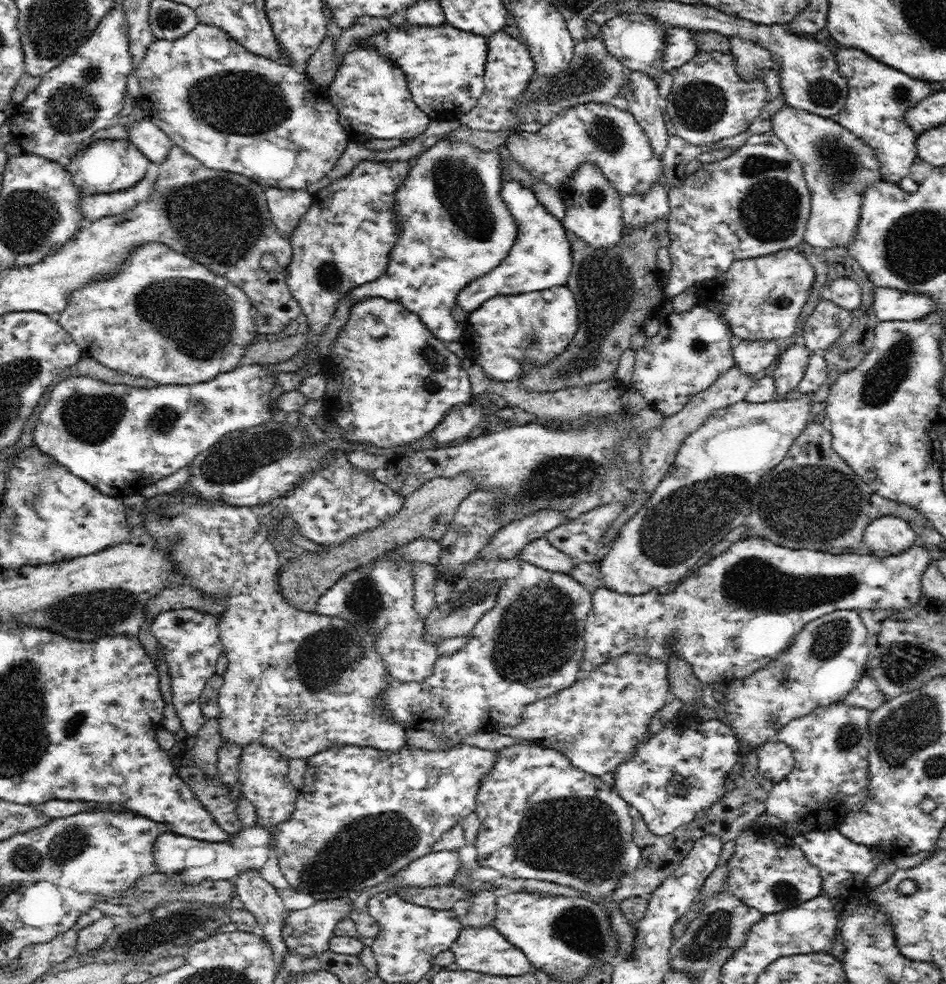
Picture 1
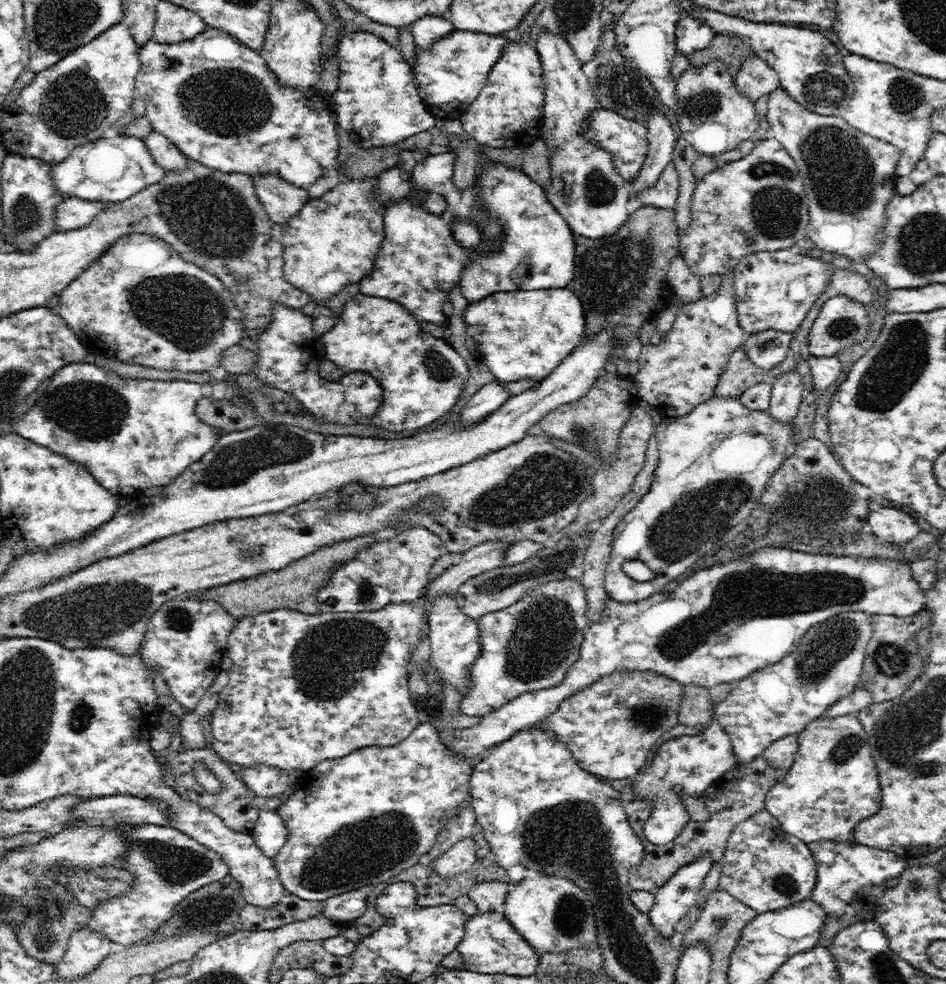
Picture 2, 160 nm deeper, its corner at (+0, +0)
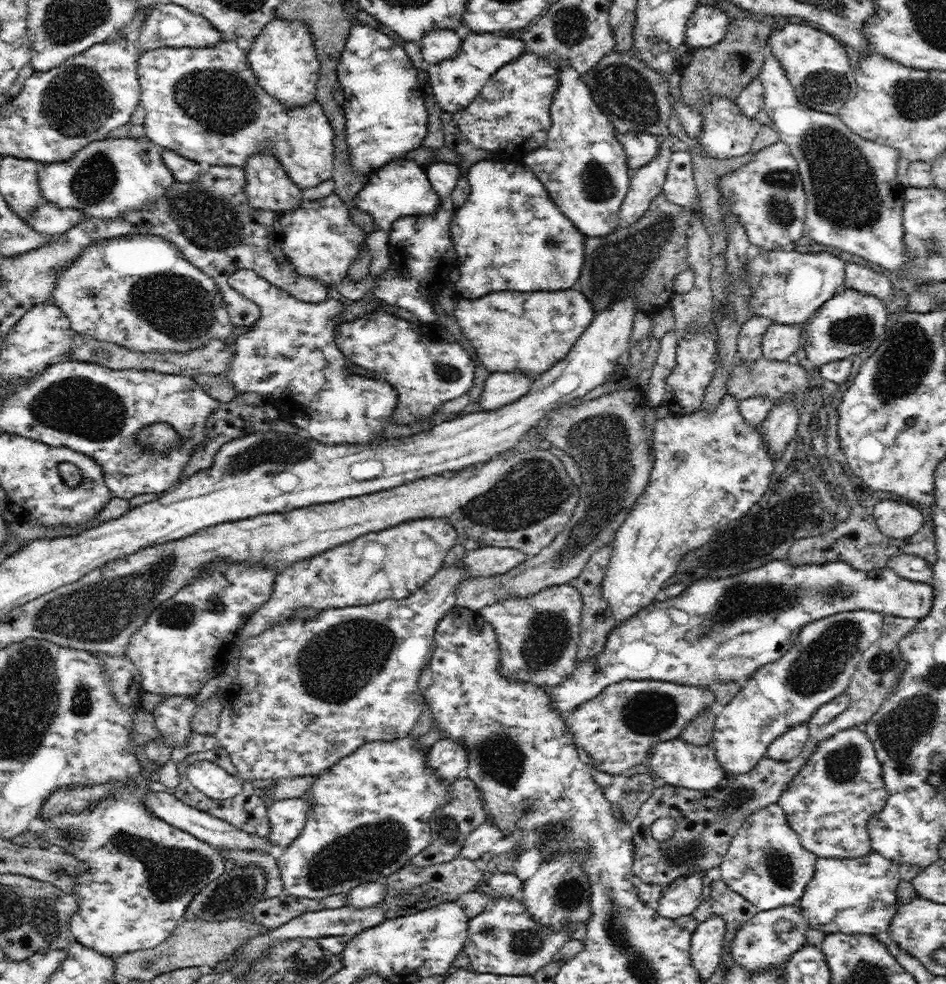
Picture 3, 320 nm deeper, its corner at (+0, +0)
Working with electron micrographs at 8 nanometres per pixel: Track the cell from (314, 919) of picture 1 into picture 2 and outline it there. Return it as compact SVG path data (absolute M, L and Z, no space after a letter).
M354 890L339 896L332 896L324 900L322 914L333 922L354 921L366 910L368 895L362 890Z

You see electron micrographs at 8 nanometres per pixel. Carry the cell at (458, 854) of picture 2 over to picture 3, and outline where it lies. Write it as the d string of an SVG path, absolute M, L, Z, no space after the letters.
M484 821L478 825L468 836L466 842L462 846L462 853L460 857L467 858L467 860L479 860L484 853L490 851L491 846L504 838L504 831L498 828L496 823L492 821Z

